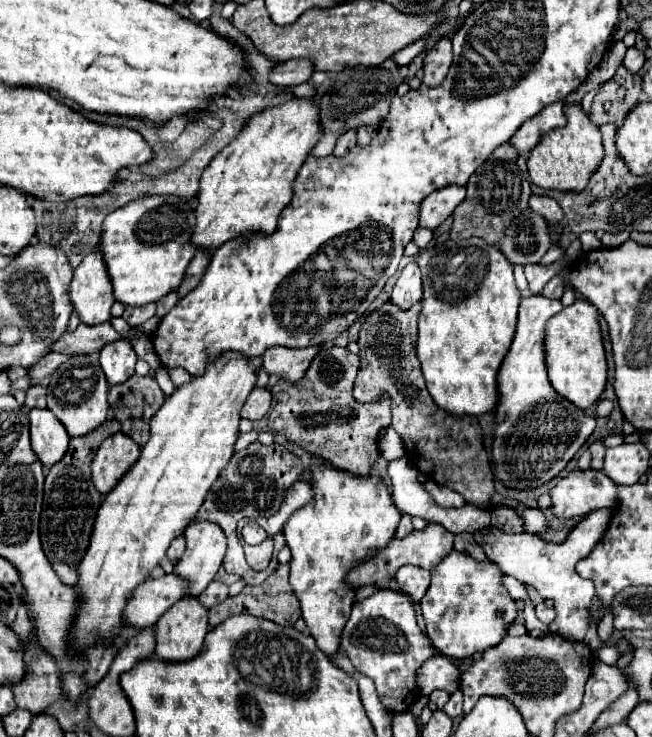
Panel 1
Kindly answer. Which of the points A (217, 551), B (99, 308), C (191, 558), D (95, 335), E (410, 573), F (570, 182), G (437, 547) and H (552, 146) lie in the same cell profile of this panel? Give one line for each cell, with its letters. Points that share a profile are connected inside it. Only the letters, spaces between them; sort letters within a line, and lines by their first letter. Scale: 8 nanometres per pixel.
A C
B
D
E
F H
G

